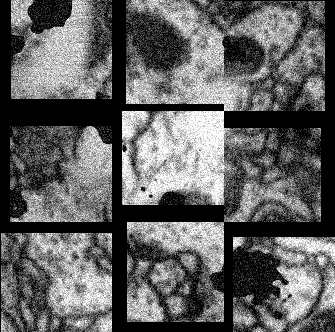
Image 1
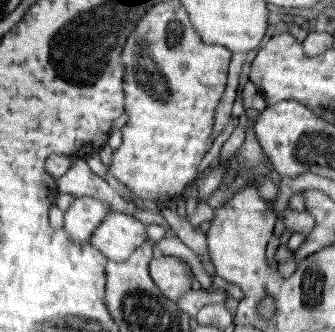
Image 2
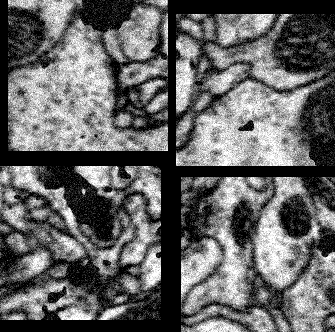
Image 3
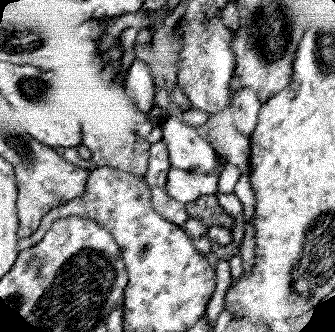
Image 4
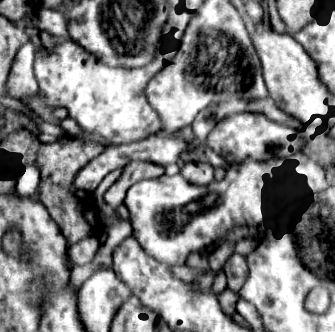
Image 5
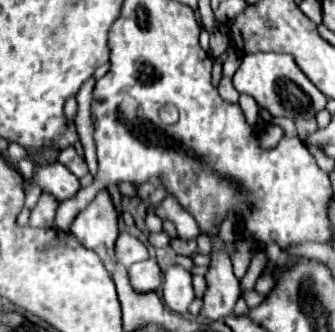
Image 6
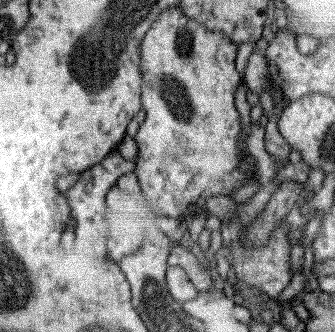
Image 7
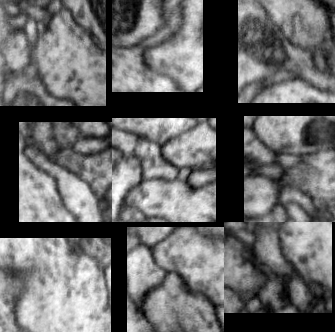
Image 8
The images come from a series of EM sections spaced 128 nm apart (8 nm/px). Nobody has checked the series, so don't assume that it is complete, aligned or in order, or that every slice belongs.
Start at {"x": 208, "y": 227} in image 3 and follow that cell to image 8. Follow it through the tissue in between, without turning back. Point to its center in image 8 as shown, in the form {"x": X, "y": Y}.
{"x": 249, "y": 44}

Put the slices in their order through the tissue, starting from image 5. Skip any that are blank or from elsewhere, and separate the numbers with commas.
5, 8, 4, 3, 1, 2, 7, 6

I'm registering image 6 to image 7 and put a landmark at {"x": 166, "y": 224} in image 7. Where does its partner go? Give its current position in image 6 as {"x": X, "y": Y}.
{"x": 121, "y": 186}

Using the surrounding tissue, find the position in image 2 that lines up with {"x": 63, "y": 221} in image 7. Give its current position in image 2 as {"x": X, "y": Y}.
{"x": 47, "y": 204}

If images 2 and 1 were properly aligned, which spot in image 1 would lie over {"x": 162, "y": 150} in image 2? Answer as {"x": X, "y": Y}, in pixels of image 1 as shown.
{"x": 68, "y": 276}

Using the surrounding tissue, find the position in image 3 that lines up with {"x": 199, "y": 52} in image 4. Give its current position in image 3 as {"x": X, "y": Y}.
{"x": 74, "y": 301}

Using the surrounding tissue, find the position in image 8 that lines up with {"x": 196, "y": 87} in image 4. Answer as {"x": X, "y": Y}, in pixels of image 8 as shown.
{"x": 198, "y": 240}

